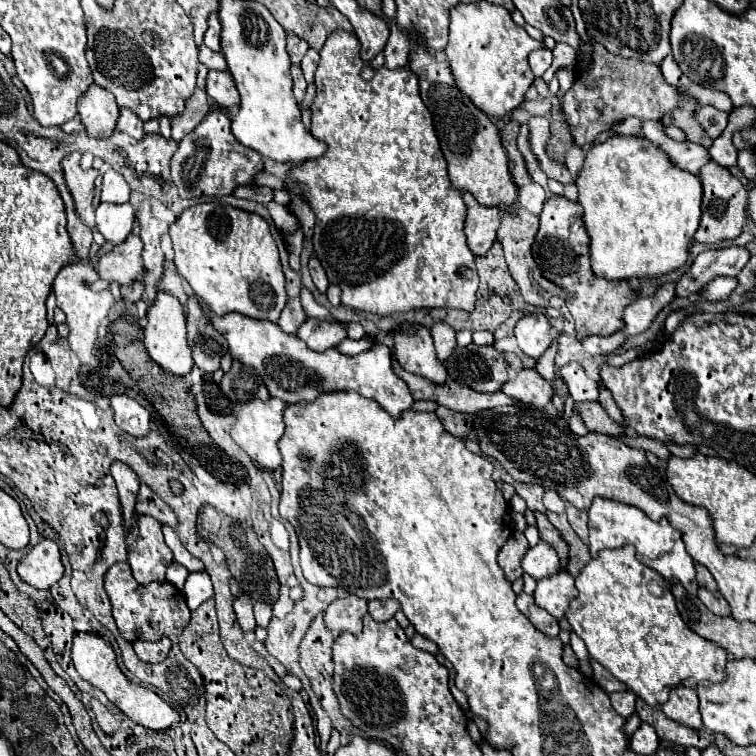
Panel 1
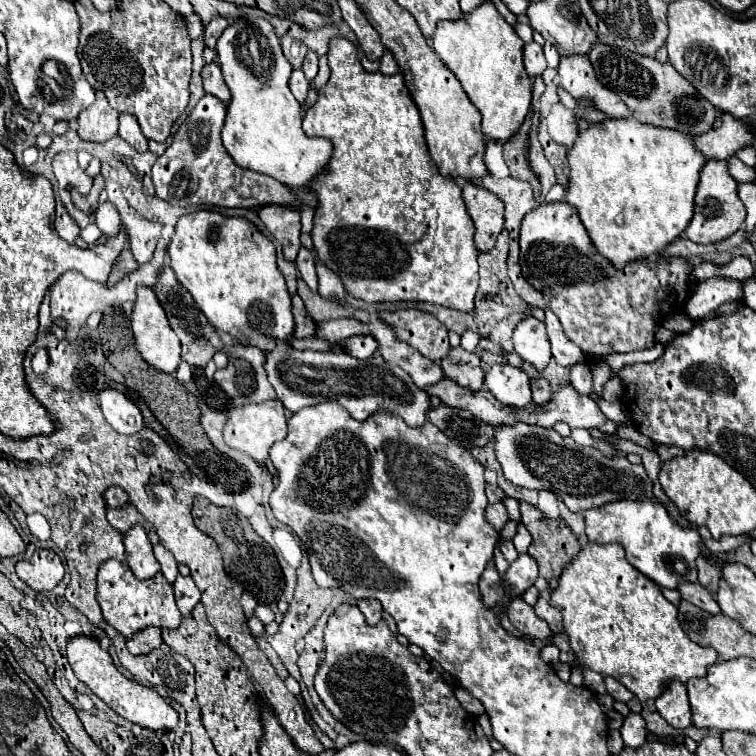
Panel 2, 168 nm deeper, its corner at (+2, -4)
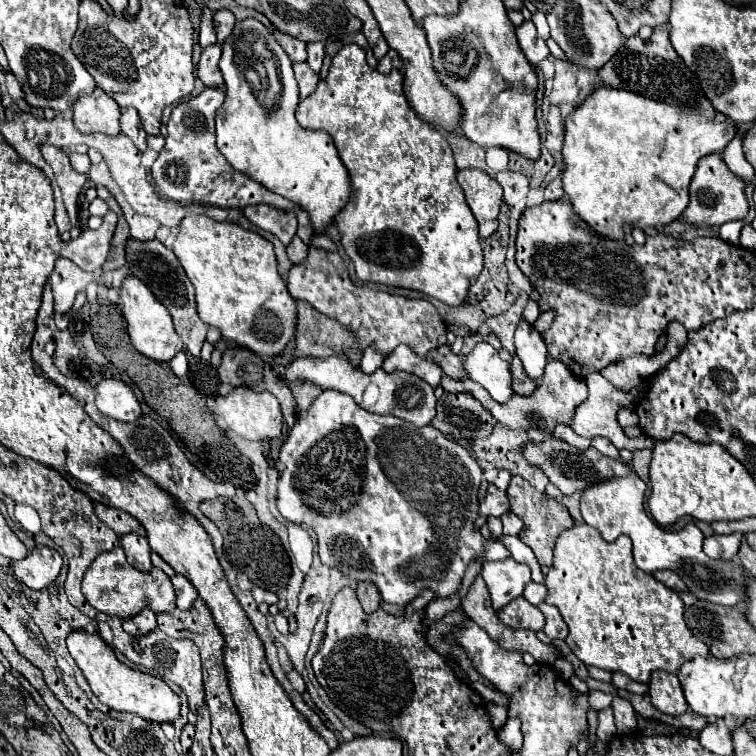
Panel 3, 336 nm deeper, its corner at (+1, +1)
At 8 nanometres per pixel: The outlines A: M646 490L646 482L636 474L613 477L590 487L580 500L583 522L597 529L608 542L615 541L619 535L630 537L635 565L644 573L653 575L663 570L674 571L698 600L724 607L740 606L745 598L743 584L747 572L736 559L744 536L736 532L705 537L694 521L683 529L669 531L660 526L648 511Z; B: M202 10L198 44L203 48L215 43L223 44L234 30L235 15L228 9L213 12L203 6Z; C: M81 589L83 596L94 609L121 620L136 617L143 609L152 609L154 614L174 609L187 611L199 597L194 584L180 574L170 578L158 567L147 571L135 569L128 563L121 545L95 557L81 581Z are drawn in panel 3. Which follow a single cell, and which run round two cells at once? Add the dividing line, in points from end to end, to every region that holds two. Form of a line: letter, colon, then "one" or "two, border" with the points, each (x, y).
A: two, border (705, 537), (702, 542), (702, 550), (710, 558), (723, 561), (736, 560)
B: two, border (213, 12), (212, 23), (217, 42)
C: two, border (171, 578), (170, 582), (176, 595), (175, 604), (177, 608)

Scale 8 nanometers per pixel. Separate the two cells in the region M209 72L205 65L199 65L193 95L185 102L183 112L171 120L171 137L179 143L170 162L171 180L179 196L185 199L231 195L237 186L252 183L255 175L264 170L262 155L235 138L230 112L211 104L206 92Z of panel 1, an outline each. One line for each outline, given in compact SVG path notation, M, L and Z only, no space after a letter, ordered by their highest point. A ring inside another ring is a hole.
M199 65L193 95L185 102L183 112L171 120L171 137L175 141L182 140L194 130L214 107L206 92L206 78L209 72L205 65Z
M213 107L203 122L178 141L179 147L170 162L171 180L181 198L217 198L233 194L237 186L246 186L264 170L262 155L239 143L231 131L231 114L226 109Z

